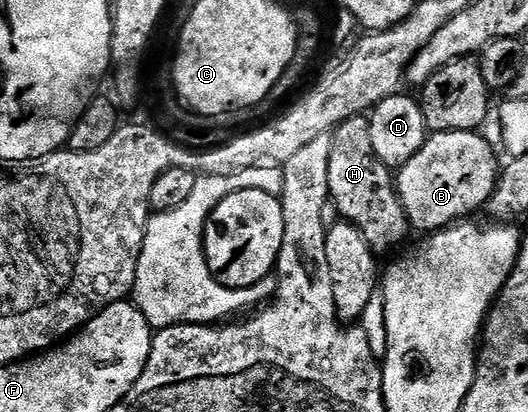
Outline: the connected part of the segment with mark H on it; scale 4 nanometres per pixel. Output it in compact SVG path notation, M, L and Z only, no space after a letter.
M351 118L331 131L330 176L328 192L331 205L341 219L349 222L370 244L373 252L392 250L410 234L408 217L402 208L400 193L394 185L393 171L376 158L374 144L370 144L369 119Z

